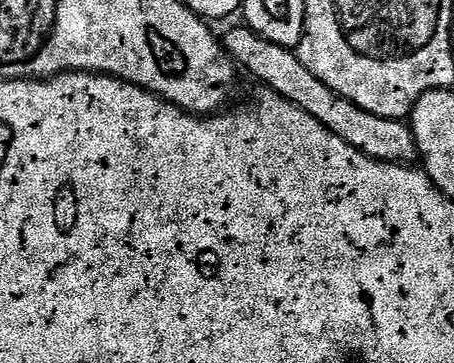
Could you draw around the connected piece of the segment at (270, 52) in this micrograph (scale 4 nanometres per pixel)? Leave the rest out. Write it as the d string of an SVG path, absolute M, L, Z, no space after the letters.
M238 24L234 30L229 30L223 34L223 45L226 54L233 59L234 63L242 71L245 70L253 78L258 78L262 82L266 91L279 95L287 99L295 108L303 108L307 116L315 116L319 124L323 124L339 140L351 144L351 148L362 150L369 158L374 158L380 162L390 162L396 166L413 164L418 161L417 141L413 135L412 125L395 118L384 118L375 116L339 96L319 76L307 72L307 68L302 64L301 58L296 52L283 48L279 44L271 44L263 36L259 36L248 26Z

